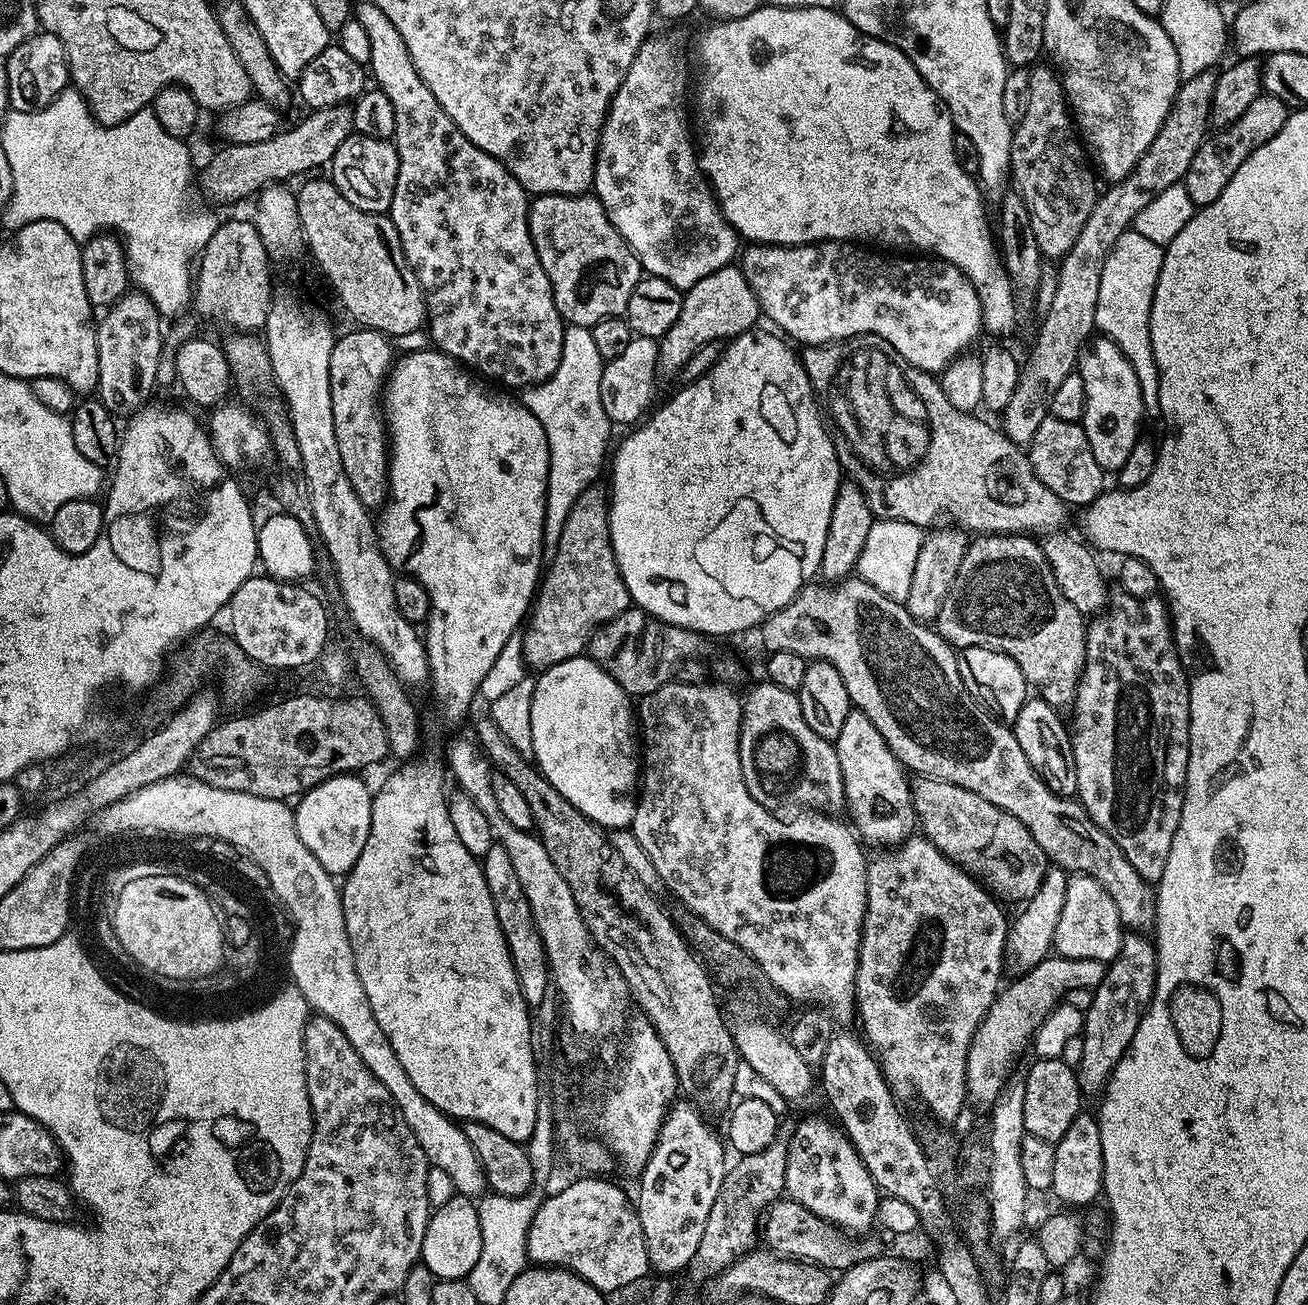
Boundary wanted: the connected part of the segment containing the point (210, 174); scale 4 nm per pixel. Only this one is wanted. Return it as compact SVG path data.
M339 104L338 106L330 106L329 108L317 108L307 113L309 116L305 118L301 124L294 128L282 130L275 136L269 138L266 142L254 142L253 144L229 144L223 145L221 152L216 152L212 156L212 161L204 168L204 173L199 173L198 188L202 193L203 199L216 204L232 204L235 200L244 200L247 196L255 197L260 189L267 187L275 182L288 182L291 176L300 176L303 172L312 174L315 168L331 165L334 154L338 150L338 146L342 146L342 142L346 142L348 136L353 135L352 126L352 109L348 104Z

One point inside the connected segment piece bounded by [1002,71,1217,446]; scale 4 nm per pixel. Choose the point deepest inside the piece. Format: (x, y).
(1063, 334)

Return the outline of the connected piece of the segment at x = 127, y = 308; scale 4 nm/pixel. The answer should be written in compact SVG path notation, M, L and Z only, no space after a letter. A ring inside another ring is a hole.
M130 290L99 317L96 329L98 346L98 399L117 417L128 418L149 403L152 391L157 391L157 373L160 352L165 337L160 337L162 317L147 293Z

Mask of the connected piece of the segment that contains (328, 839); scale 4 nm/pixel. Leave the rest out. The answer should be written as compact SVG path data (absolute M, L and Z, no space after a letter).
M356 774L331 776L321 784L317 784L295 805L296 825L302 842L318 858L320 865L327 872L346 874L358 862L358 854L362 854L362 846L366 846L366 838L372 825L372 797L366 785Z

